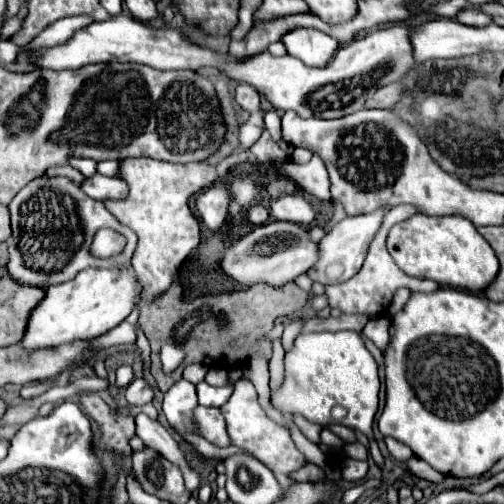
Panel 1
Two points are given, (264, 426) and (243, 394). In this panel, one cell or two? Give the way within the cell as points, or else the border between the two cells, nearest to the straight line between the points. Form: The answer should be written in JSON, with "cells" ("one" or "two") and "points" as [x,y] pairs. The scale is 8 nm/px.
{"cells":"one","points":[[251,413]]}

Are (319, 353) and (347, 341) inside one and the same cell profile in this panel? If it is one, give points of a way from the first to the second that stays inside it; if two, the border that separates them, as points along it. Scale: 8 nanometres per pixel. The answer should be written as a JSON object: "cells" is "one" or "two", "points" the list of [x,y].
{"cells":"one","points":[[333,348]]}

